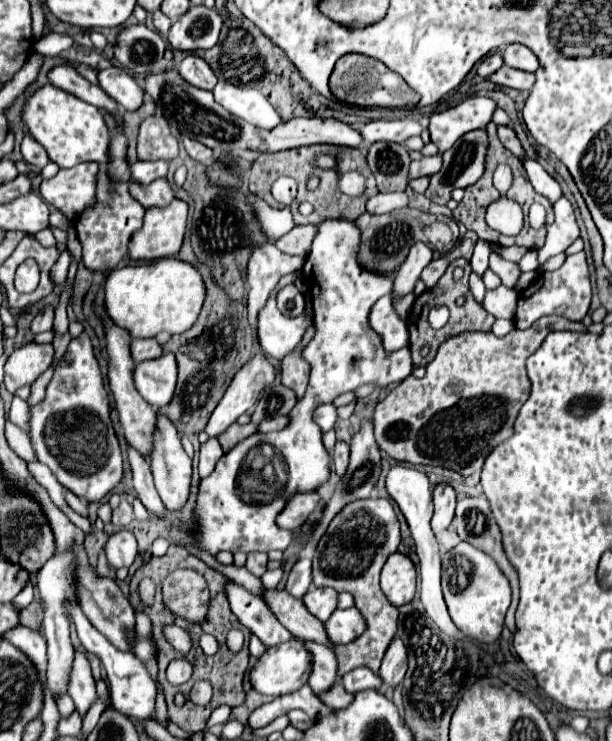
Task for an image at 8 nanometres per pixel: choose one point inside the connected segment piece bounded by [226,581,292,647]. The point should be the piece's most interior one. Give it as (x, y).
(253, 613)

